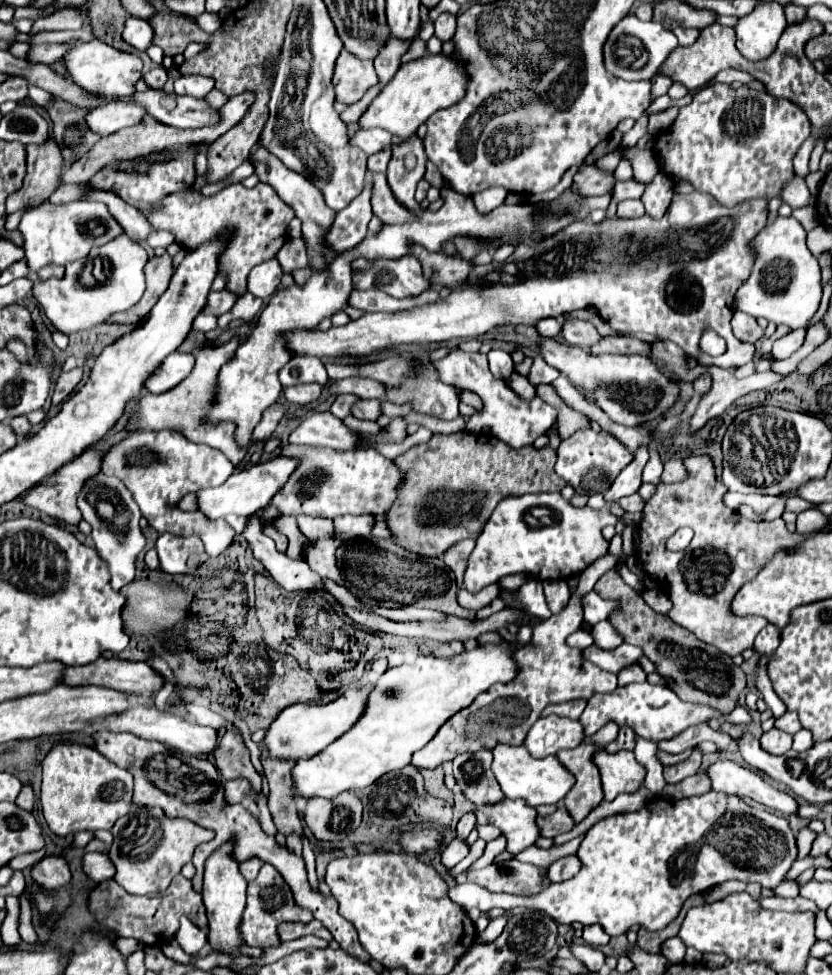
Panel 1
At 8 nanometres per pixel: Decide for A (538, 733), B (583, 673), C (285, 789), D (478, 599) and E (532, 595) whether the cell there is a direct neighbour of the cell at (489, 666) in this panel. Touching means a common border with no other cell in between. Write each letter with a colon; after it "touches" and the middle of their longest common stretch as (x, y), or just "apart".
A: apart
B: touches (468, 706)
C: touches (292, 780)
D: apart
E: apart

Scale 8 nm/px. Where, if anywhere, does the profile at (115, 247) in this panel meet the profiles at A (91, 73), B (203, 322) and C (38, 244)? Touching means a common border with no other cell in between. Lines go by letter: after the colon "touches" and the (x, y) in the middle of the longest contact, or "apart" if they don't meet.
A: apart
B: apart
C: touches (104, 244)

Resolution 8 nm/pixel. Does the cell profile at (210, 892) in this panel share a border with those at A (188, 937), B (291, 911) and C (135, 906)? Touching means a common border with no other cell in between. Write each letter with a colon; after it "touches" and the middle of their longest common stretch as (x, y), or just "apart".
A: touches (207, 937)
B: touches (242, 914)
C: touches (205, 909)

